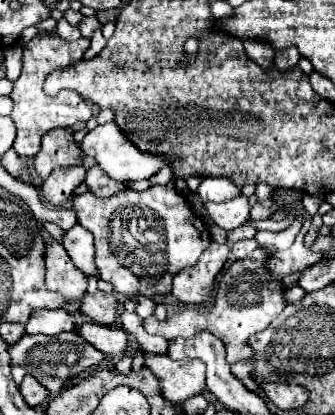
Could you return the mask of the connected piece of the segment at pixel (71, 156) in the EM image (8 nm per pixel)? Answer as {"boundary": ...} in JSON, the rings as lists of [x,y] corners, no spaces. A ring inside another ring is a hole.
{"boundary":[[[72,128],[50,130],[48,134],[44,134],[40,152],[34,158],[34,170],[42,180],[48,178],[48,174],[56,168],[78,166],[82,162],[80,148],[72,140],[72,134]]]}

